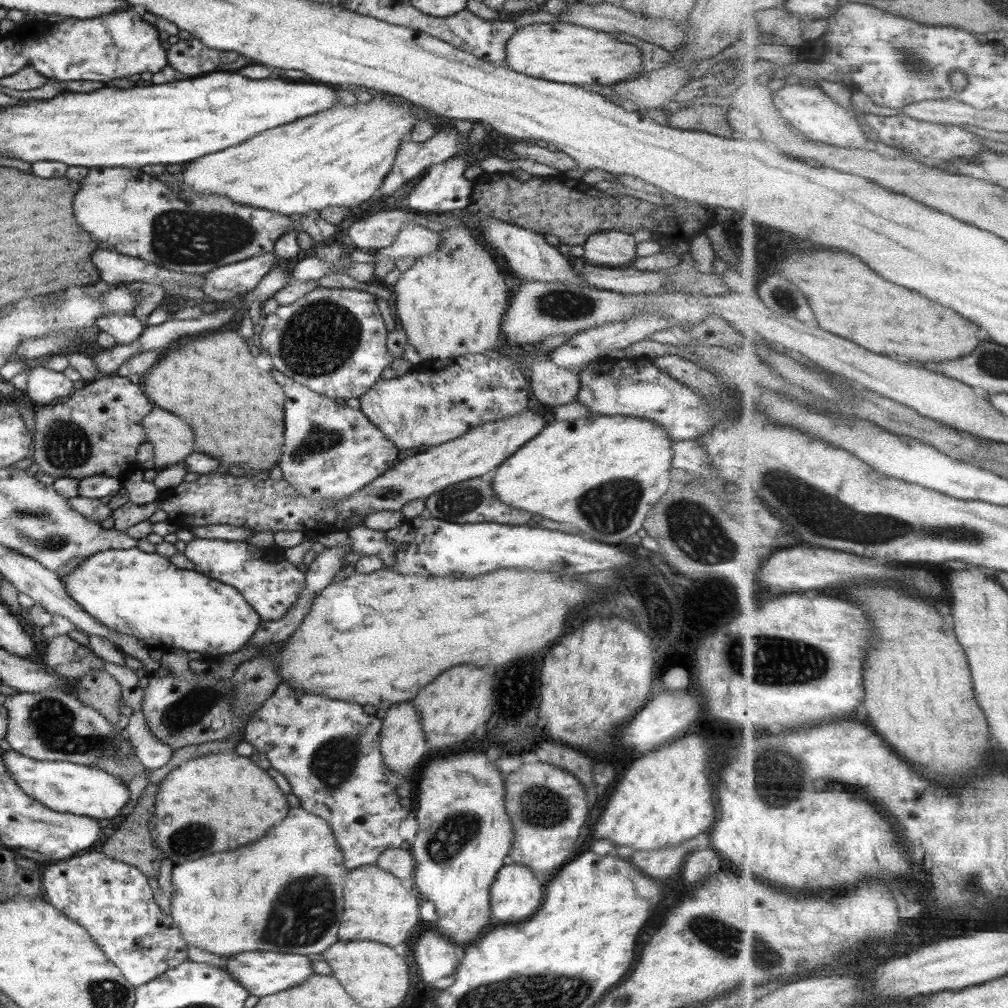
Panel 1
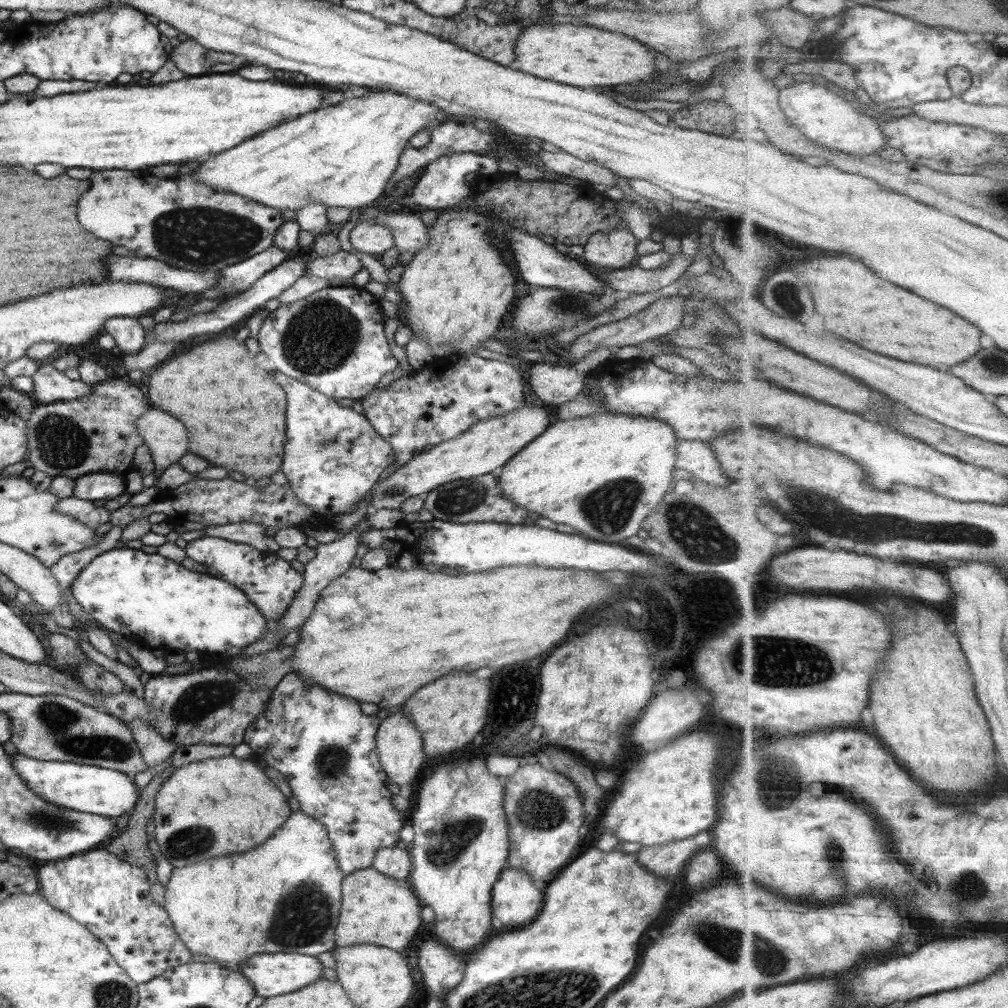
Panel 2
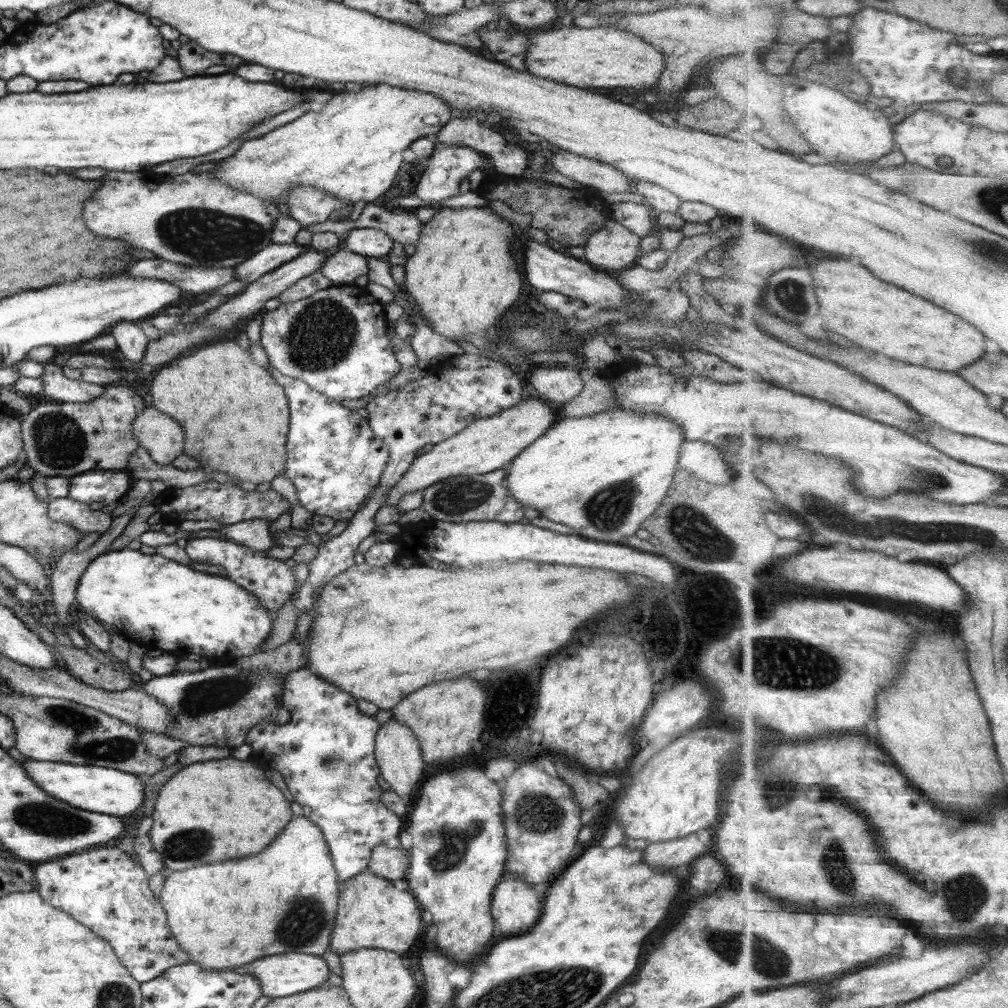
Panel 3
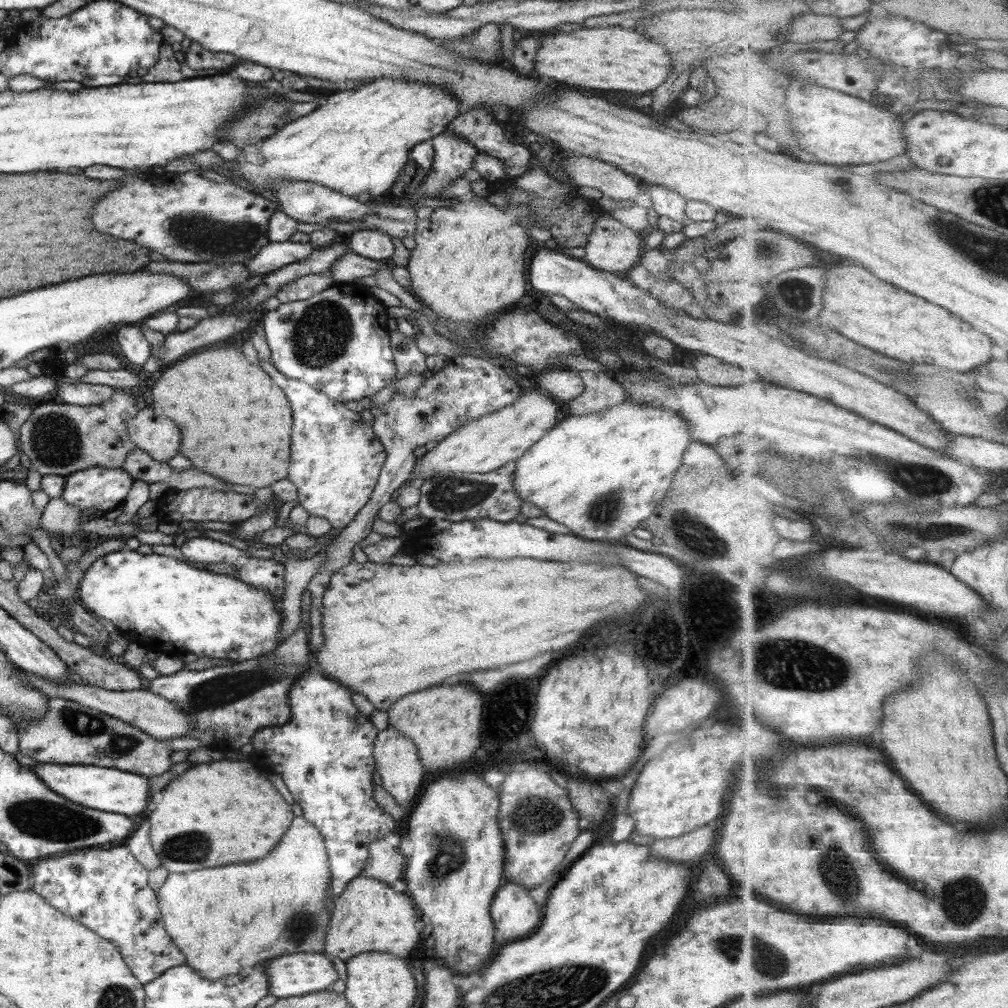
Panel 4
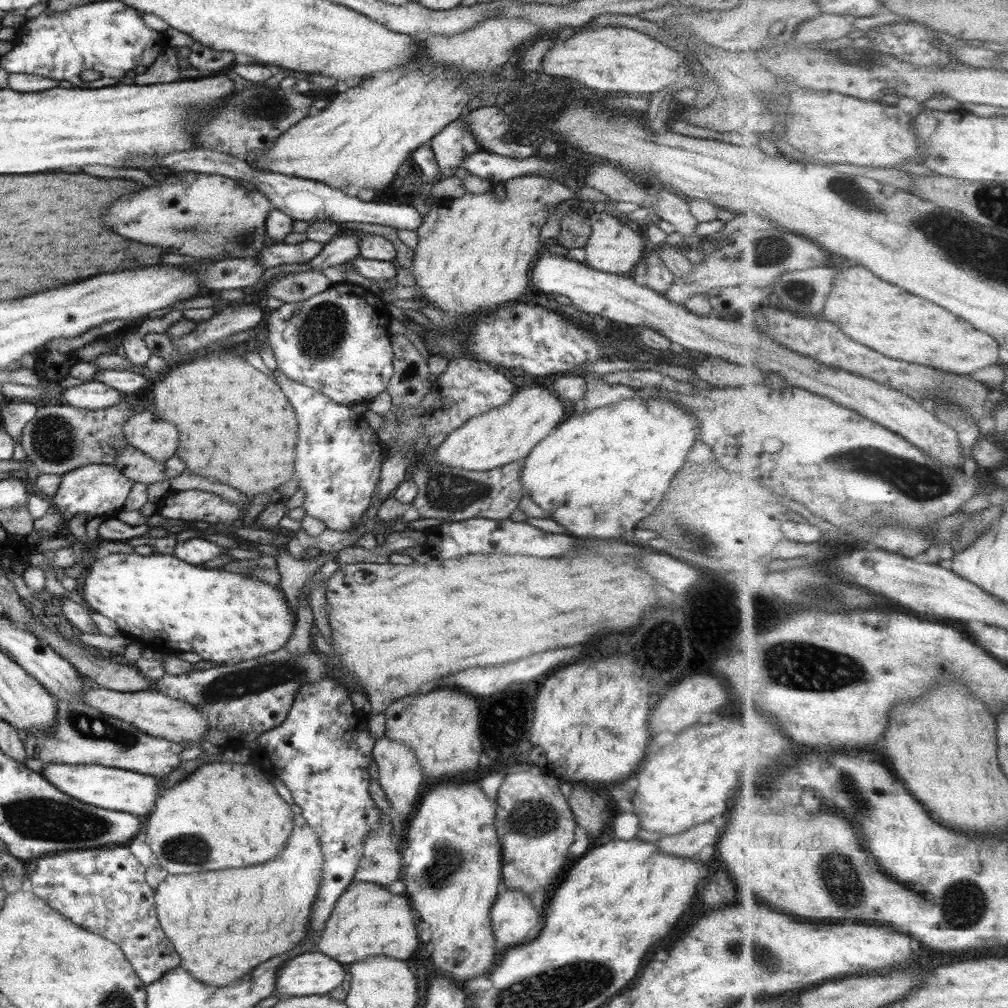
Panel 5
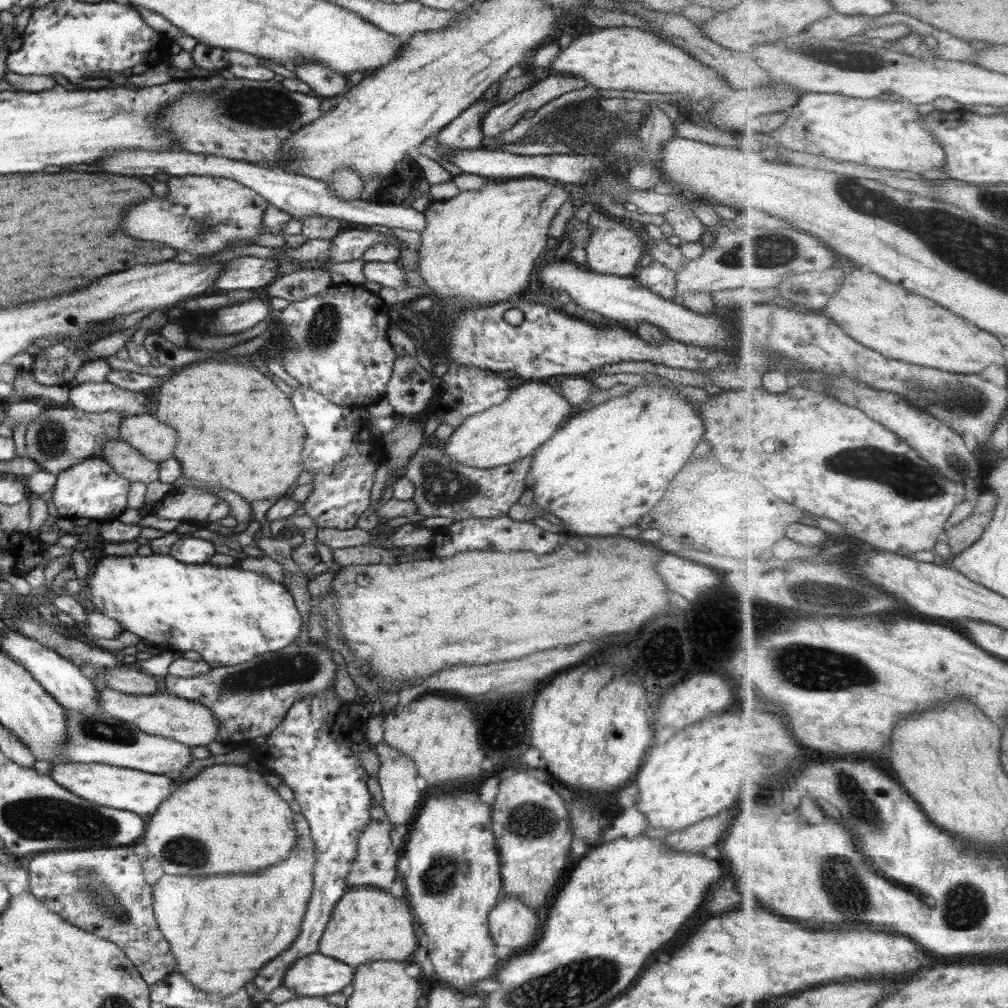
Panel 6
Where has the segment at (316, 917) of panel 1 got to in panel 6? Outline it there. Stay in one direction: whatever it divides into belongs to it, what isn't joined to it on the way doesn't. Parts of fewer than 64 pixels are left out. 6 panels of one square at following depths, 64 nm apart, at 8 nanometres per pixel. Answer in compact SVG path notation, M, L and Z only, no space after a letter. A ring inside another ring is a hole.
M301 812L293 813L296 846L288 860L250 876L178 876L164 873L152 886L153 911L158 926L170 943L177 968L190 984L206 994L222 996L242 990L260 968L274 960L296 940L306 905L312 895L316 848Z

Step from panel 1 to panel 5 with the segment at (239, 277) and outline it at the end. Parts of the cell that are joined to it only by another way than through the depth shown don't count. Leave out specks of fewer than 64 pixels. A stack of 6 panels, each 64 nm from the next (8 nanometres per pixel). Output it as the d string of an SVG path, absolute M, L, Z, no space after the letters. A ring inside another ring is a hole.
M308 239L297 244L276 242L276 244L265 246L256 259L264 270L273 266L282 266L282 264L306 263L308 260L312 260L316 254L320 254L324 245L324 243Z

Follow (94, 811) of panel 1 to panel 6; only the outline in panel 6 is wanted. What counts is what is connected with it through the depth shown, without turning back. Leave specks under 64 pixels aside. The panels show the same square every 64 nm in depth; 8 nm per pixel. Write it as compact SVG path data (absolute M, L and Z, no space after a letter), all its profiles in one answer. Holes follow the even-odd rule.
M104 763L52 764L49 775L56 783L89 802L145 816L156 812L177 786L174 779L166 774L150 774L142 770L120 768Z

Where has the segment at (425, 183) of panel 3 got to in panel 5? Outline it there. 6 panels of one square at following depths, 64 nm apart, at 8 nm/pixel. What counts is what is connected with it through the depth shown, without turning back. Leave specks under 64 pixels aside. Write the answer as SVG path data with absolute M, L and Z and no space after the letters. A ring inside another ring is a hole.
M463 120L452 122L431 138L429 145L440 165L441 180L454 176L452 169L462 167L464 155L481 150L472 131L464 124Z

